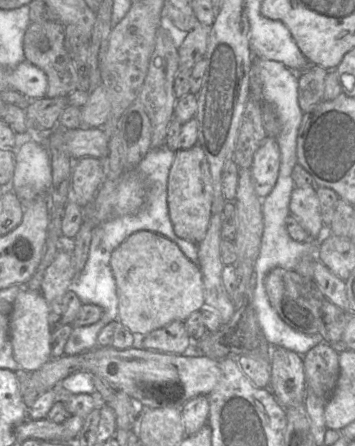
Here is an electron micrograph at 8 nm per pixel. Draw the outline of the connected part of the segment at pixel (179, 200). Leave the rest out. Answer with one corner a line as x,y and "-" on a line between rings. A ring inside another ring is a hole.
196,144
189,149
177,150
168,174
167,205
173,230
178,237
194,244
203,240
212,215
212,199
211,174
202,148

